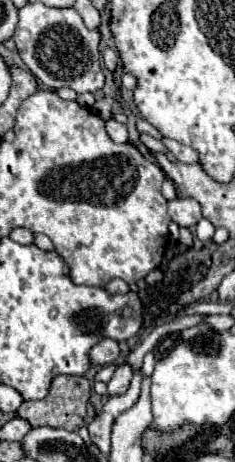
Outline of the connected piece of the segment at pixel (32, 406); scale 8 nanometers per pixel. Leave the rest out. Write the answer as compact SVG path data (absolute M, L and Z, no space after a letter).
M58 375L52 381L50 393L40 399L40 401L24 401L18 409L18 415L24 417L26 421L30 421L32 427L64 427L68 431L76 431L82 423L84 423L84 415L86 415L86 405L90 399L92 387L88 383L86 377L76 377L76 375Z

